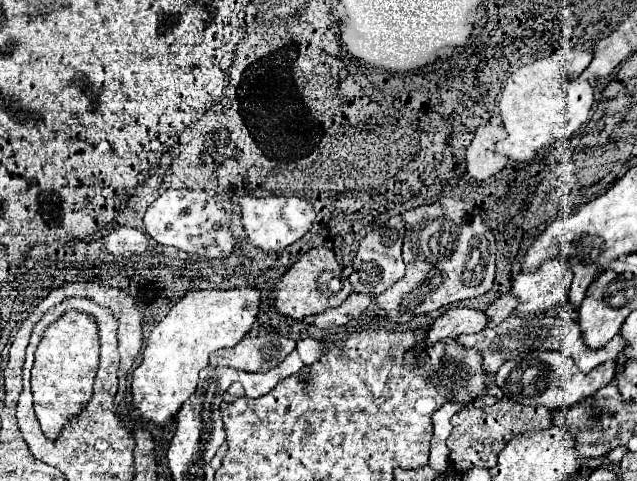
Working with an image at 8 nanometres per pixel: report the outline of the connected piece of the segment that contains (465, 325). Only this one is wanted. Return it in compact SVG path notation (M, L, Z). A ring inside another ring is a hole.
M449 308L443 316L439 316L427 334L427 346L435 344L441 338L455 338L459 334L475 334L481 332L487 326L487 316L481 310L473 310L473 308Z

